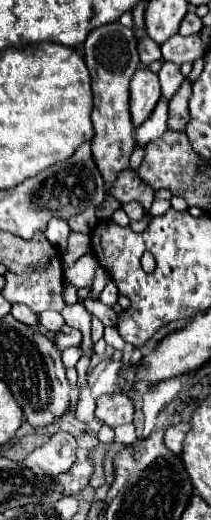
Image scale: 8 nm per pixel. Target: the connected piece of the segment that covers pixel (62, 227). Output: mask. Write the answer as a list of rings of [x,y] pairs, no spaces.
[[[52,218],[48,222],[48,228],[46,228],[46,238],[56,246],[60,248],[60,252],[66,250],[66,238],[68,238],[68,222],[62,220],[62,218]]]

